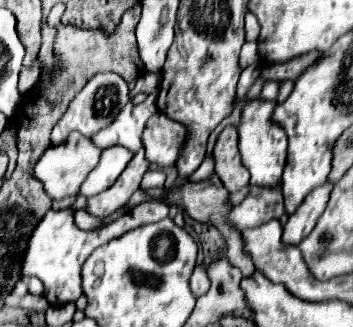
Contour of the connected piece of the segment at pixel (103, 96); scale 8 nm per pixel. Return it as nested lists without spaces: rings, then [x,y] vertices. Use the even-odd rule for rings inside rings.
[[[104,72],[104,74],[96,74],[90,78],[90,82],[78,92],[78,96],[70,102],[66,114],[60,118],[60,122],[54,126],[52,130],[52,144],[62,144],[70,132],[78,130],[82,132],[84,136],[92,138],[94,134],[98,134],[100,130],[108,128],[118,112],[130,102],[130,88],[128,88],[128,82],[120,76],[120,74],[114,74],[114,72]]]

